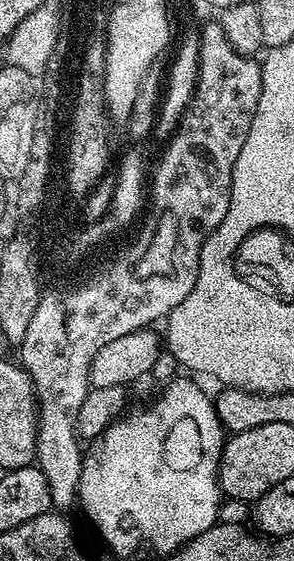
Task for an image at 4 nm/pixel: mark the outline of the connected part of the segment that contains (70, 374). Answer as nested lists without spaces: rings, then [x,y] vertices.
[[[211,21],[211,24],[202,28],[199,79],[196,81],[195,94],[179,127],[166,140],[167,148],[164,149],[159,164],[154,164],[149,175],[149,210],[145,215],[147,224],[143,227],[143,239],[147,244],[136,253],[131,267],[125,268],[124,271],[121,260],[111,259],[108,263],[101,264],[92,275],[85,276],[80,283],[75,283],[72,287],[59,287],[56,291],[44,290],[39,296],[33,321],[29,321],[29,329],[18,348],[18,358],[35,386],[35,449],[38,466],[42,467],[49,481],[52,508],[74,508],[77,503],[84,452],[81,447],[79,451],[81,439],[74,433],[74,421],[91,387],[89,369],[93,357],[97,357],[98,351],[105,349],[109,341],[117,341],[117,337],[125,337],[125,333],[150,328],[158,319],[159,322],[166,320],[171,311],[177,309],[177,305],[181,305],[185,297],[189,297],[197,281],[199,254],[203,243],[211,237],[217,225],[221,225],[229,209],[231,170],[234,169],[237,157],[241,153],[241,145],[245,145],[245,137],[249,133],[249,125],[253,121],[257,101],[261,97],[263,68],[258,62],[254,63],[255,61],[254,58],[235,51],[233,45],[229,45],[229,37],[225,37],[225,29],[218,21]]]

